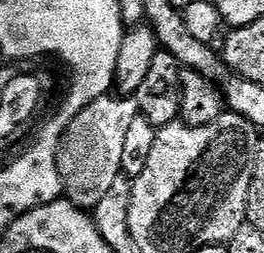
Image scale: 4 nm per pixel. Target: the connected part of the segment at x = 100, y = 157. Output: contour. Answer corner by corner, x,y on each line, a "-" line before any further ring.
114,93
102,95
87,105
80,113
76,113
74,120
67,123
66,128
62,131
62,138
58,141
58,152
54,158
65,198
78,207
92,209
110,191
115,190
117,183
114,182
122,175
124,140
132,121
136,121
138,118
140,118
140,112
137,98
119,97

